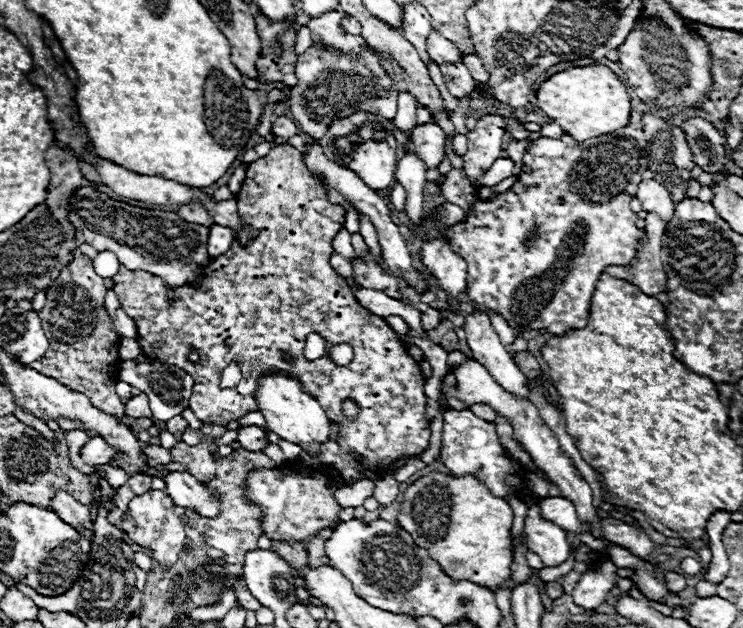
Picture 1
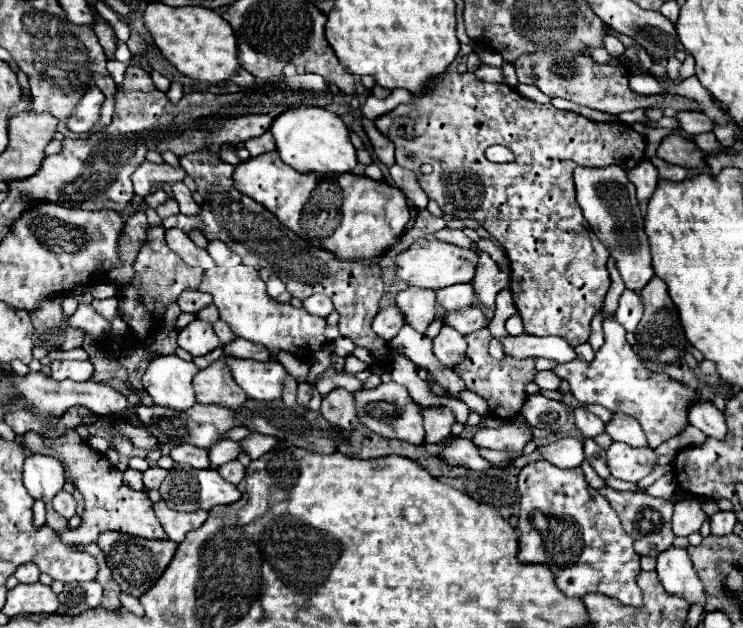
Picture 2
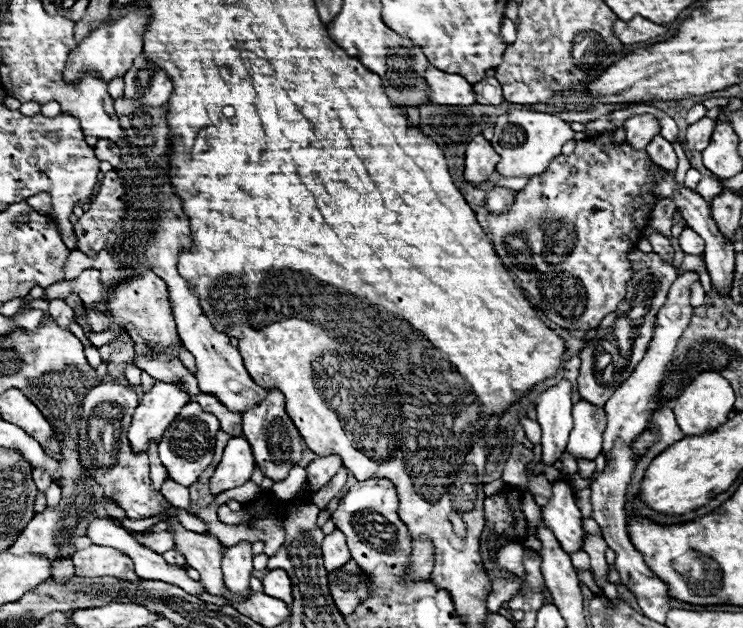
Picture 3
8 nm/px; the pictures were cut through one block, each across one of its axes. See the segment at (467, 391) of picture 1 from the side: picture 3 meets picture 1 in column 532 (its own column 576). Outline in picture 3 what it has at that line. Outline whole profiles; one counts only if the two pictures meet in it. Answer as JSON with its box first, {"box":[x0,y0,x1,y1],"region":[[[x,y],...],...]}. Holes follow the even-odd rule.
{"box":[566,400,606,460],"region":[[[580,400],[574,404],[572,414],[574,430],[570,432],[566,452],[576,460],[596,460],[596,456],[602,452],[602,430],[606,426],[604,408]]]}

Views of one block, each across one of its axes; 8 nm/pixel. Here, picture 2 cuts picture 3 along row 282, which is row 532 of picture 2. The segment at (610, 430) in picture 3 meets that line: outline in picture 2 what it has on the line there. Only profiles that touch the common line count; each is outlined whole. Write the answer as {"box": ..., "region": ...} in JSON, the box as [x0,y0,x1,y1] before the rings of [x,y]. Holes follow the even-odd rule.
{"box":[672,498,706,536],"region":[[[694,498],[680,500],[674,504],[672,532],[674,532],[674,536],[690,536],[692,532],[700,530],[704,520],[706,520],[706,514]]]}

